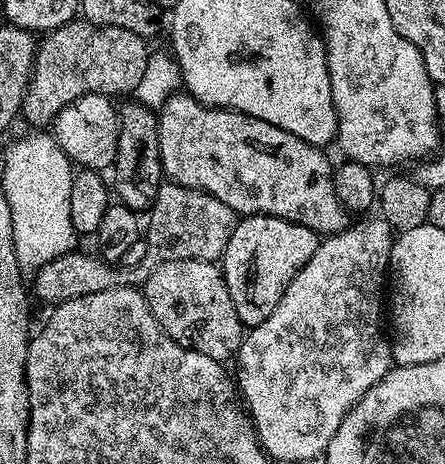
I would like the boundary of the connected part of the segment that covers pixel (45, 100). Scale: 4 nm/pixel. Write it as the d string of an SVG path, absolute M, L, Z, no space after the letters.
M75 19L58 29L49 30L43 37L46 38L43 41L41 38L37 42L34 54L34 73L30 77L30 85L22 100L21 116L24 121L26 117L28 124L38 125L34 127L49 126L58 113L64 111L64 107L68 107L76 99L89 93L133 94L138 88L140 79L144 79L144 67L148 67L151 50L146 49L147 38L136 35L132 31L124 31L120 27L111 25L93 25L91 21Z

